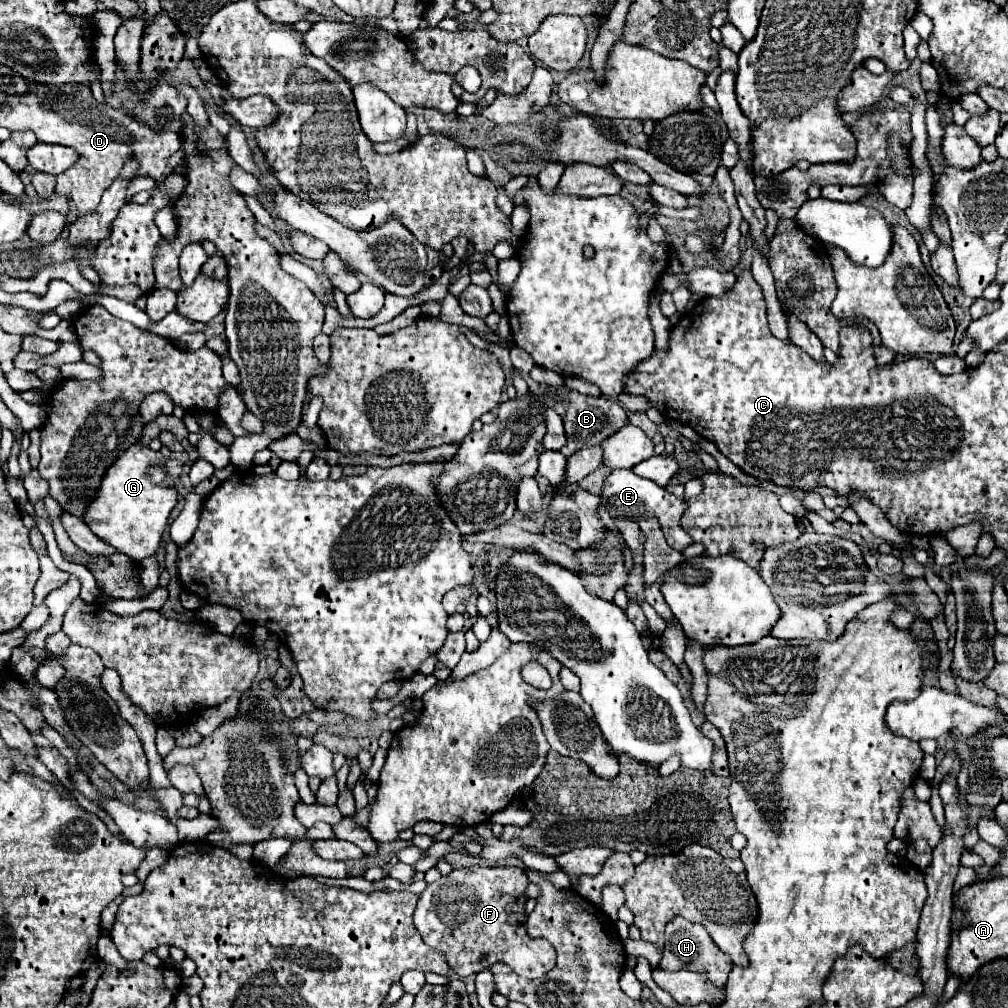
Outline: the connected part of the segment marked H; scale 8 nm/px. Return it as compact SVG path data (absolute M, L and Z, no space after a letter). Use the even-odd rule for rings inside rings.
M678 916L666 926L666 944L664 944L664 958L660 962L660 968L664 968L664 970L692 968L696 972L708 974L708 980L712 980L712 984L716 984L716 988L724 988L726 980L728 980L728 972L732 970L732 960L728 954L724 954L714 944L710 934L700 924L688 922Z

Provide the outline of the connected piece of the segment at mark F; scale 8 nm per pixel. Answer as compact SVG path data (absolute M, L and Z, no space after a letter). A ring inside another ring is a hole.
M516 866L452 870L448 876L428 884L420 894L414 924L424 942L440 952L458 976L478 974L496 962L504 962L524 978L542 978L554 968L556 950L546 940L526 934L524 904L528 900L528 884L528 876Z

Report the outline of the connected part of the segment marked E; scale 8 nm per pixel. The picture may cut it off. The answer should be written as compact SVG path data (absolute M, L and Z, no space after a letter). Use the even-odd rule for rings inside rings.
M614 470L608 474L604 488L602 488L602 498L608 498L606 510L610 512L612 518L628 518L628 520L644 520L644 518L658 518L662 532L666 536L666 542L682 552L684 548L688 548L692 544L692 536L688 536L688 532L684 532L684 528L680 526L680 518L686 512L686 500L684 498L676 498L674 494L670 494L666 488L658 486L652 480L640 478L636 476L632 470Z

